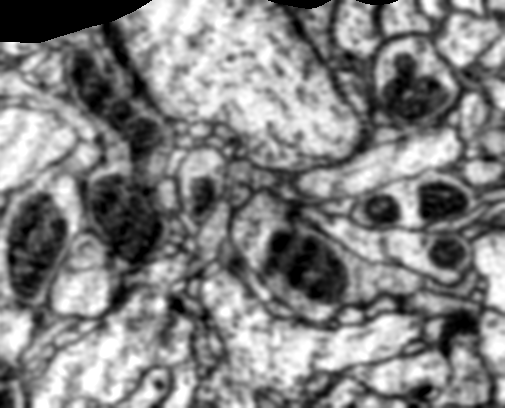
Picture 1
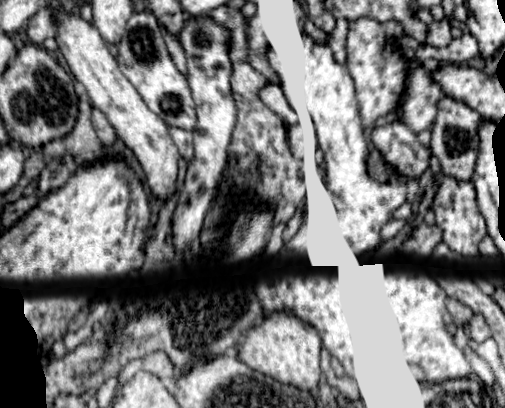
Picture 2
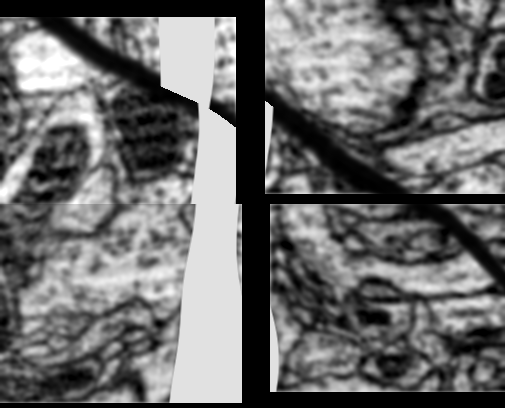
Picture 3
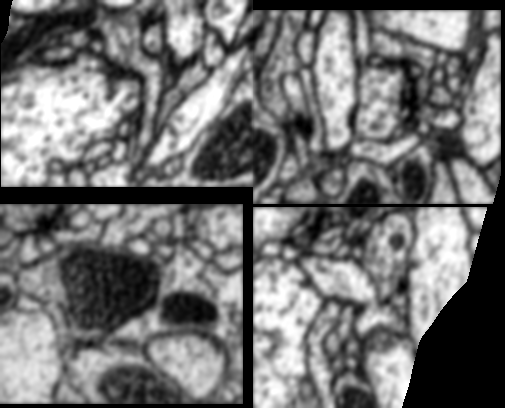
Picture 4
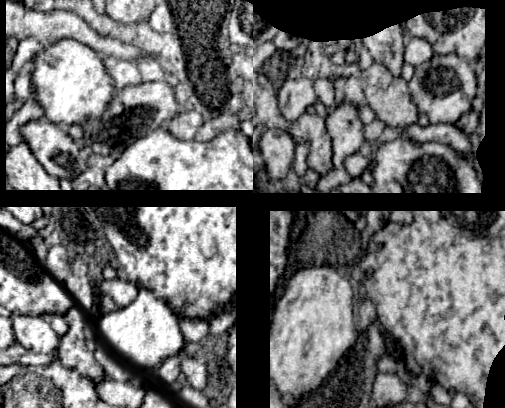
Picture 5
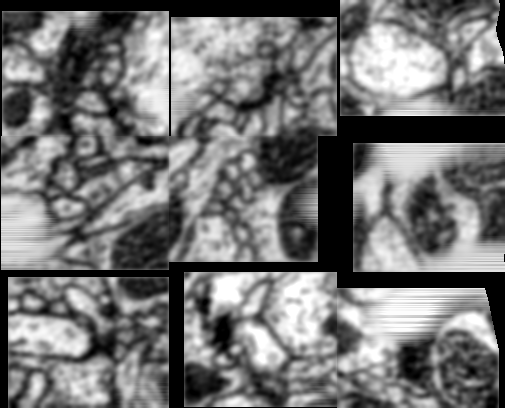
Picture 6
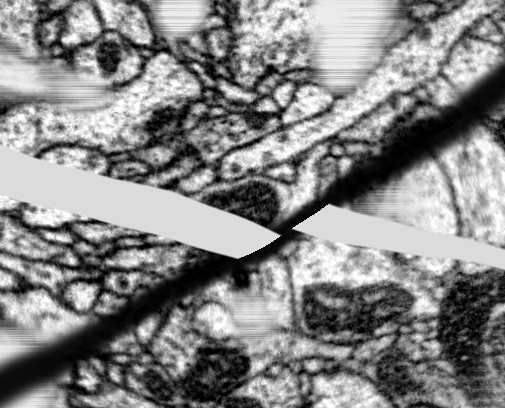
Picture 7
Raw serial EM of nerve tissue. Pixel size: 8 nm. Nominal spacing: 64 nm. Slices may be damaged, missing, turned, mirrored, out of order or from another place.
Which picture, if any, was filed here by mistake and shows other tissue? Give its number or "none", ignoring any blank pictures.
5

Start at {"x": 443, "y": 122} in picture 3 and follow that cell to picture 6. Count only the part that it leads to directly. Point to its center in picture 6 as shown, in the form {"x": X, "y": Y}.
{"x": 85, "y": 145}

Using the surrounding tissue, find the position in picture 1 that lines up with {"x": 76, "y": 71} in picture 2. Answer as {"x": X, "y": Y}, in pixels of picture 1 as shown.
{"x": 430, "y": 129}

